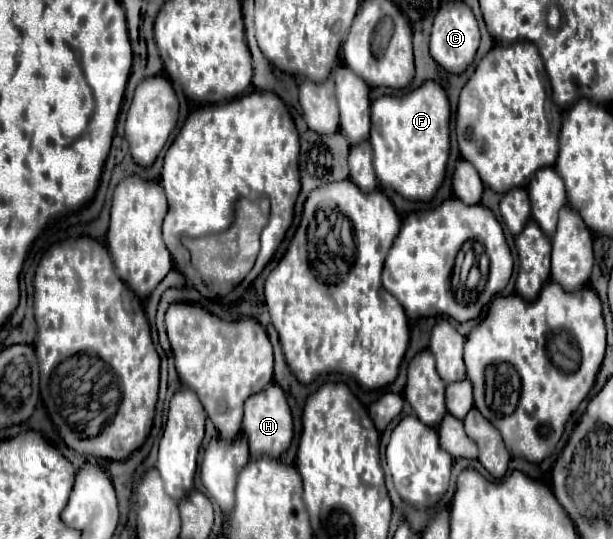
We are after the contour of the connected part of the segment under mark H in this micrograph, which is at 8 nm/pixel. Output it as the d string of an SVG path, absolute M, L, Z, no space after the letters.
M272 382L262 392L250 396L244 402L244 420L242 420L242 432L248 436L250 444L250 456L260 458L260 454L268 454L272 458L280 458L280 454L290 446L292 442L292 414L286 400L284 390Z

